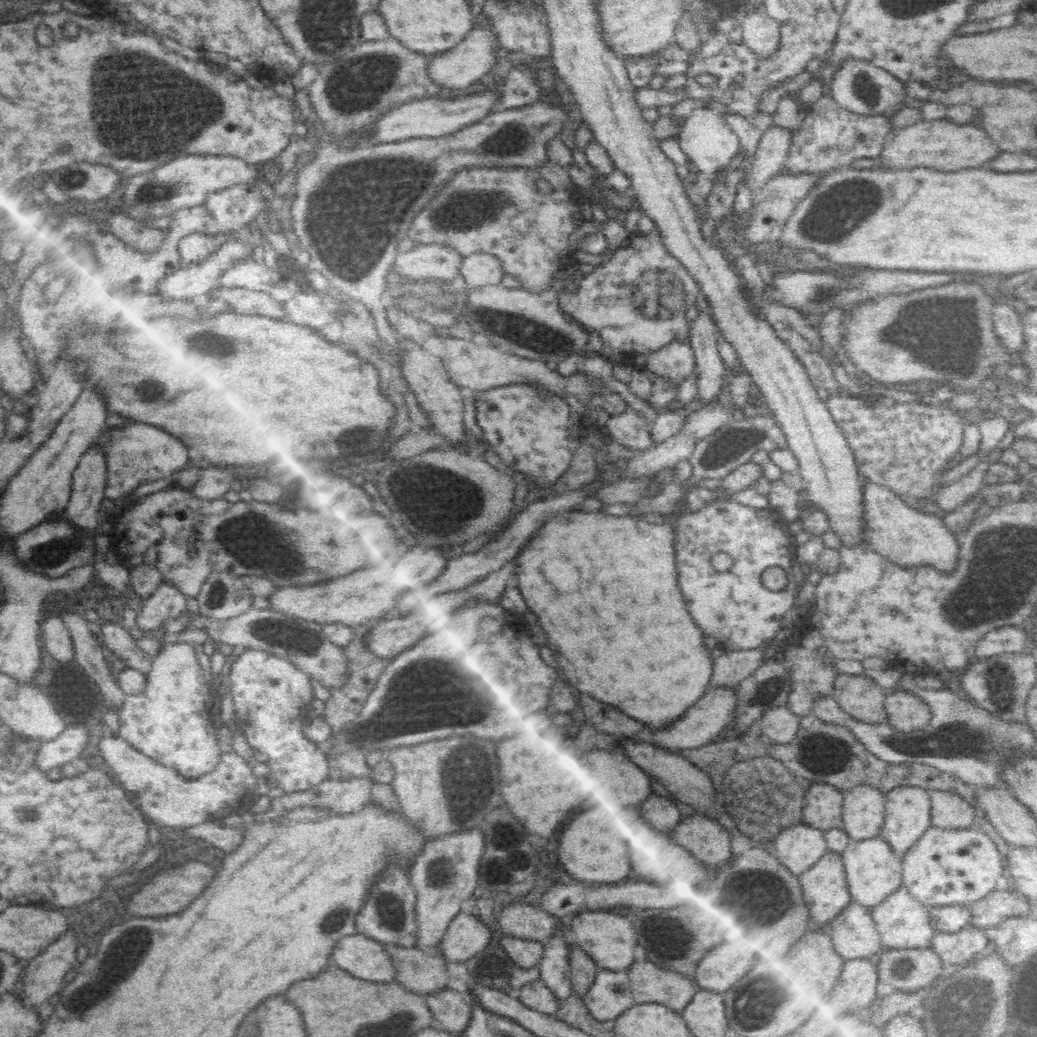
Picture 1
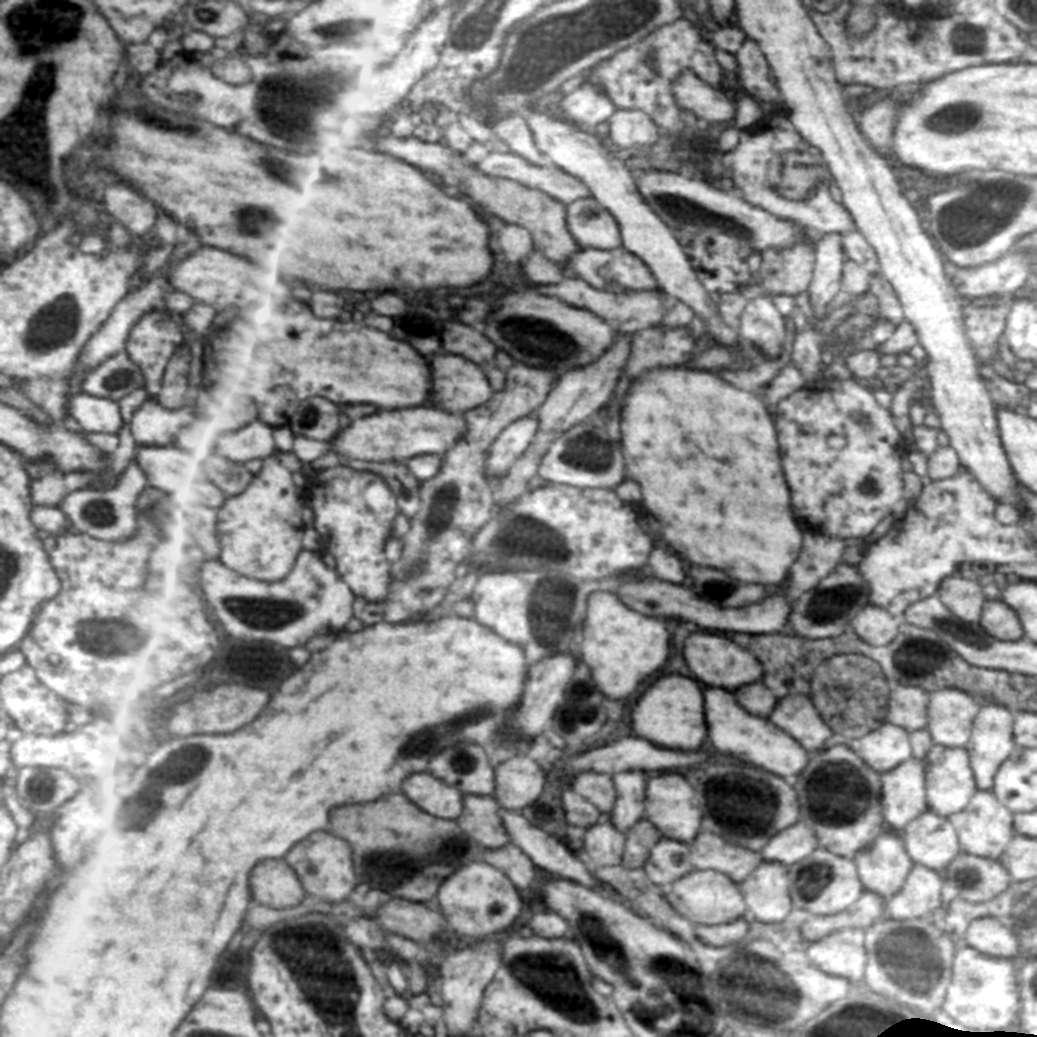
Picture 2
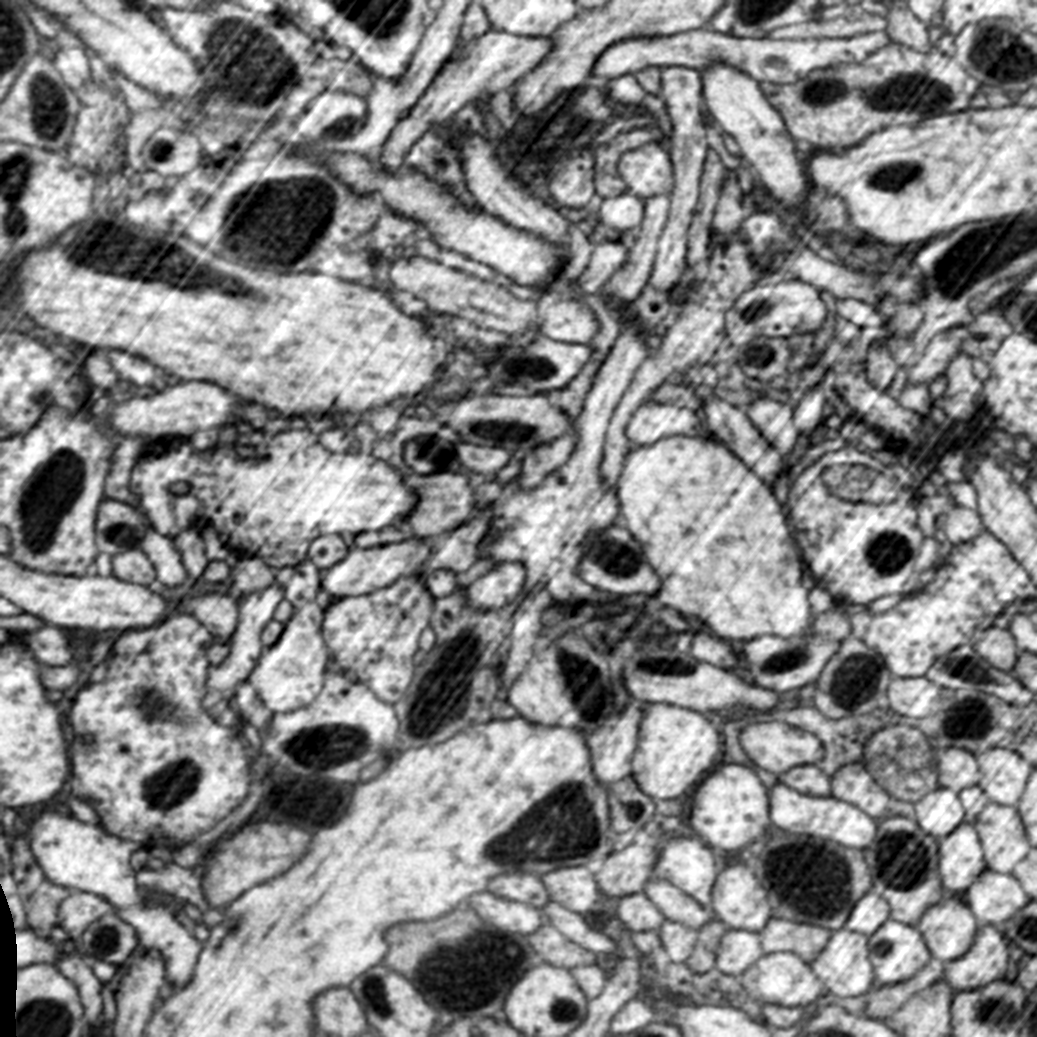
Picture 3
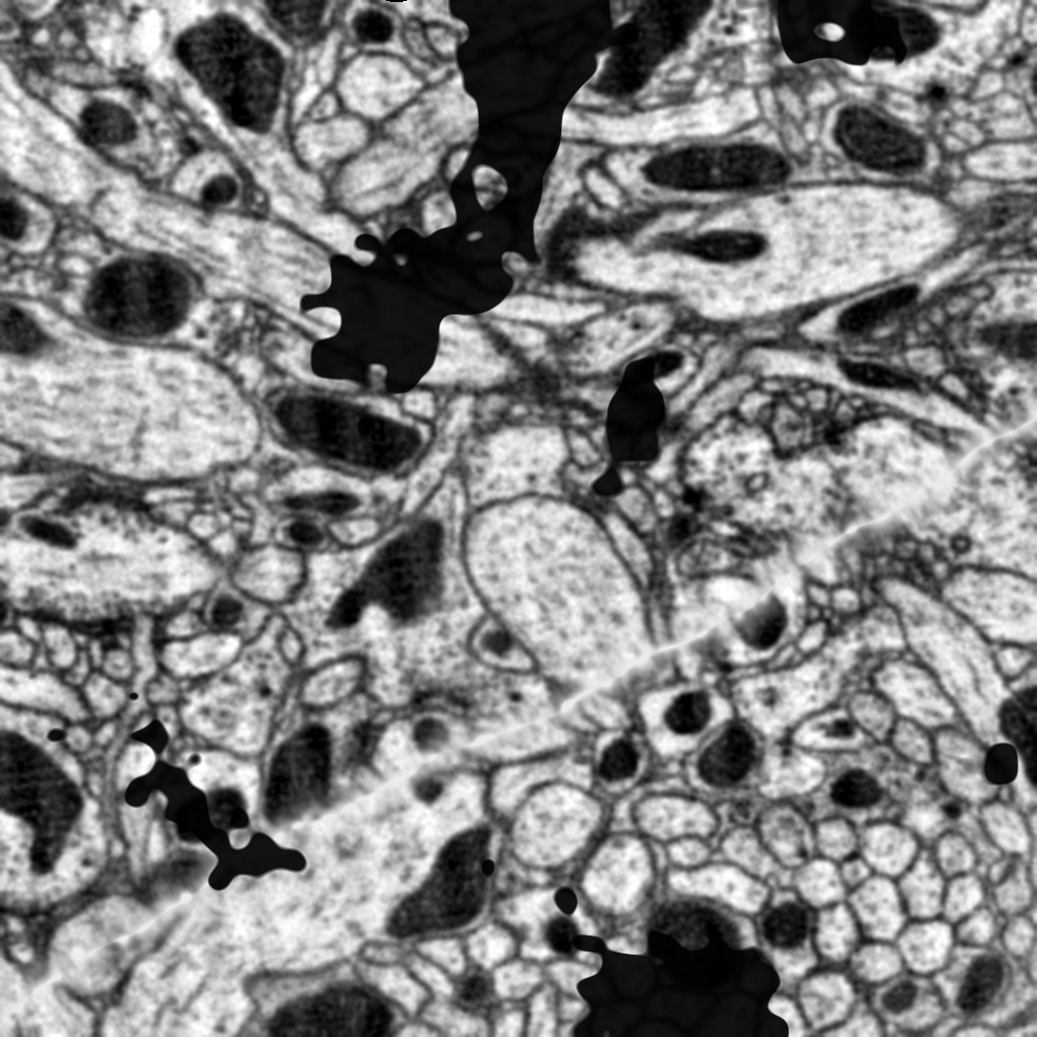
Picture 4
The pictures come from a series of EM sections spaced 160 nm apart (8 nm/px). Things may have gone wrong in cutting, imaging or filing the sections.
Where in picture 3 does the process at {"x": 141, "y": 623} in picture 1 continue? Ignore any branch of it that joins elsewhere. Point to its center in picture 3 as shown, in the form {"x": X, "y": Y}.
{"x": 257, "y": 610}

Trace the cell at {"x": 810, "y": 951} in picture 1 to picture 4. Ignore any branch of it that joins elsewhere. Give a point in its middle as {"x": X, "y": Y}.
{"x": 828, "y": 998}

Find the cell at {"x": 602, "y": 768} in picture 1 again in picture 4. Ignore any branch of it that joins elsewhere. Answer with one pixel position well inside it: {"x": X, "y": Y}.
{"x": 664, "y": 818}

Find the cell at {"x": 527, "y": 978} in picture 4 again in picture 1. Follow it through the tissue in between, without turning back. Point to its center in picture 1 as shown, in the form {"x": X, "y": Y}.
{"x": 525, "y": 955}

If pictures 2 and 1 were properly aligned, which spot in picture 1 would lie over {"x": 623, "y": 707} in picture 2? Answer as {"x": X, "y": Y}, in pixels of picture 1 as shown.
{"x": 548, "y": 857}

